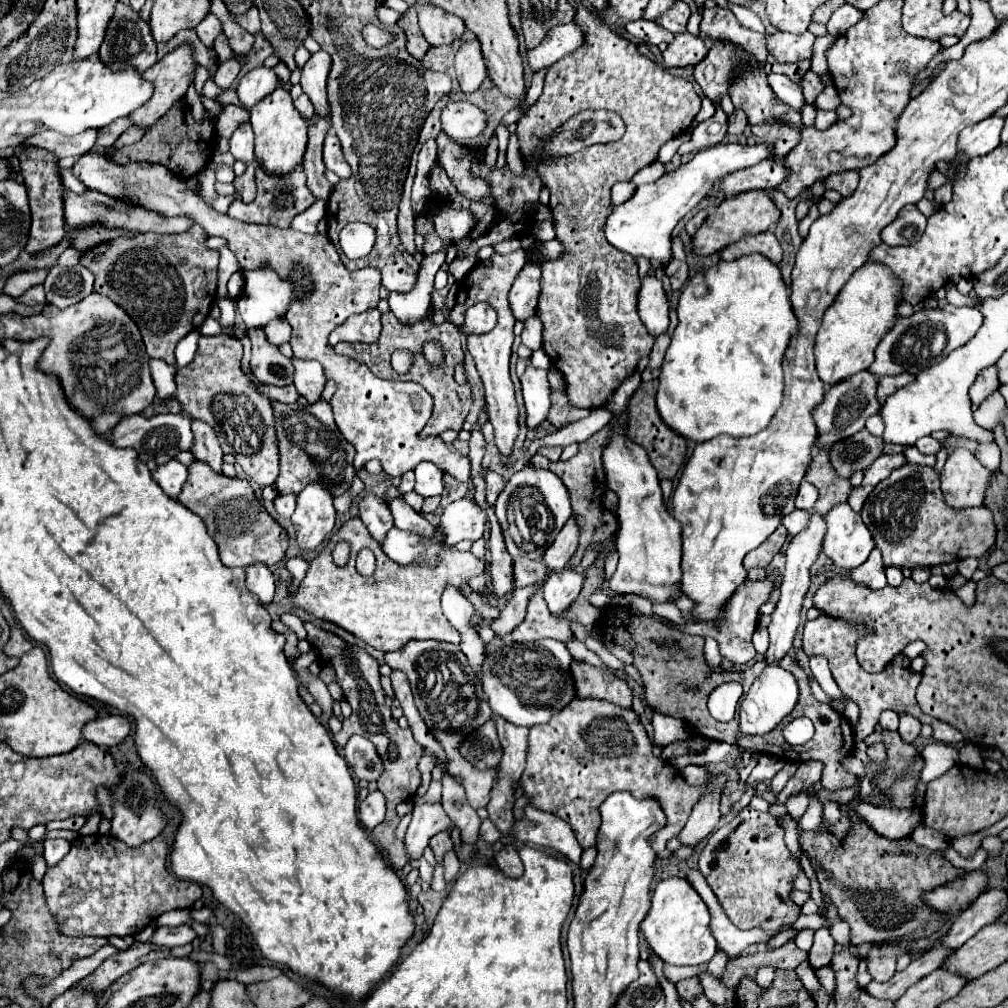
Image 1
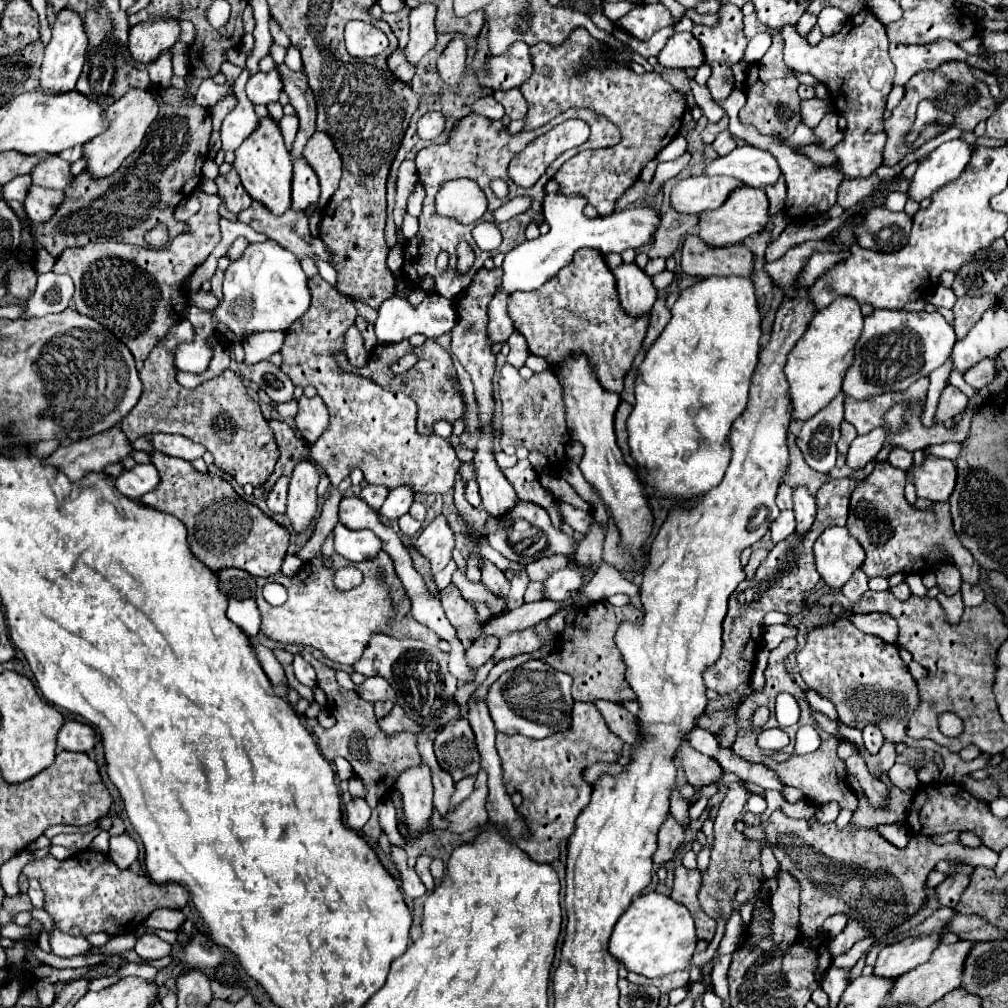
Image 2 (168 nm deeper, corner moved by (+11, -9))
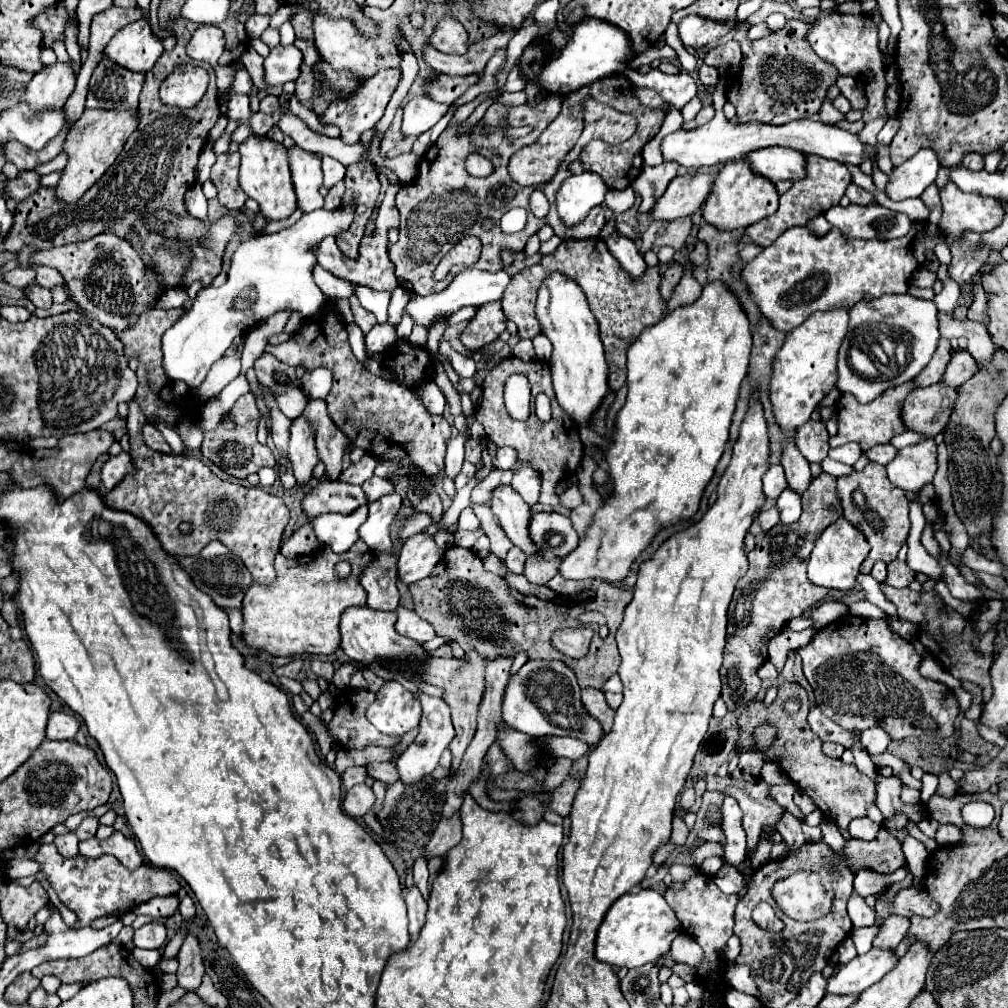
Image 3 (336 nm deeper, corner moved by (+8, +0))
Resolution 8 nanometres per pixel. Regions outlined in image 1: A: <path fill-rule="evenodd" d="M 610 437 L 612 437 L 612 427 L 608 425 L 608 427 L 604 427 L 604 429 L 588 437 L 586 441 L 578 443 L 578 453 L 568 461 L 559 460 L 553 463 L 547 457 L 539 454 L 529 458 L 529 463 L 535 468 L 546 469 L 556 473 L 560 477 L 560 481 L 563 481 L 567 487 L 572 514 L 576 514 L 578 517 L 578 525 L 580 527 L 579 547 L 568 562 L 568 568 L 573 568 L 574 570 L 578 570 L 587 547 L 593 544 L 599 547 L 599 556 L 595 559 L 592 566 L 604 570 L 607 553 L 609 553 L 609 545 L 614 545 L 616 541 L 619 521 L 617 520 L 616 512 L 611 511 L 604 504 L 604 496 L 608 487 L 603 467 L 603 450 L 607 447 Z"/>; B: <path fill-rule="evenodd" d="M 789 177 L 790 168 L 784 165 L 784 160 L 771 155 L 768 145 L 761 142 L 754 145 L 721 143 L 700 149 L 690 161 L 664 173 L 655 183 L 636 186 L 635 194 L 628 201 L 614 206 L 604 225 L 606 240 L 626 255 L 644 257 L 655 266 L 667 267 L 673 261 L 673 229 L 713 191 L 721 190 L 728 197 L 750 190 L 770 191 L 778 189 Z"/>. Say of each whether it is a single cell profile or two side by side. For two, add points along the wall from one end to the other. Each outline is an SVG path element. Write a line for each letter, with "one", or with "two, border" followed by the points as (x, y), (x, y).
A: one
B: two, border (771, 155), (750, 166), (726, 174), (713, 187), (715, 189)

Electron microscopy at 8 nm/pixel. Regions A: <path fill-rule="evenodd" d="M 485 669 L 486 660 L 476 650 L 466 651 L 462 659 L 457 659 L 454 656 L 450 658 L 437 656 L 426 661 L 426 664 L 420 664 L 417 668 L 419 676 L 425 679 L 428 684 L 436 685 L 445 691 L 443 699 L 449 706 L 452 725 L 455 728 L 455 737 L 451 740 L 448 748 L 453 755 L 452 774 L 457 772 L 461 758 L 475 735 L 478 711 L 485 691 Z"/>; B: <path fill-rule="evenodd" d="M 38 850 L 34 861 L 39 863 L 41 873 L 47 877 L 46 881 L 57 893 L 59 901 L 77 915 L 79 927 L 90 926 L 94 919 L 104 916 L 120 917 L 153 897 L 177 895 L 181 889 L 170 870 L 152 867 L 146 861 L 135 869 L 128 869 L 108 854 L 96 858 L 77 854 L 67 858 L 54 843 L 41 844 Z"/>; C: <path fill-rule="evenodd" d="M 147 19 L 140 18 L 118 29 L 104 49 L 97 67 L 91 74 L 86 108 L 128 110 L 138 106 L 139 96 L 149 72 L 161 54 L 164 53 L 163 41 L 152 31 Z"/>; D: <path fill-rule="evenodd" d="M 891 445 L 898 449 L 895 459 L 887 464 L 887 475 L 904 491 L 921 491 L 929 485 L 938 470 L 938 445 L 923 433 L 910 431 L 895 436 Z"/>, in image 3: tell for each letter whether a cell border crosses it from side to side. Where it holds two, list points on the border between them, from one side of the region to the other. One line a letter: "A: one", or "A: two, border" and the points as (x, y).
A: one
B: one
C: two, border (104, 54), (130, 70), (145, 72)
D: two, border (927, 439), (902, 446), (898, 449)

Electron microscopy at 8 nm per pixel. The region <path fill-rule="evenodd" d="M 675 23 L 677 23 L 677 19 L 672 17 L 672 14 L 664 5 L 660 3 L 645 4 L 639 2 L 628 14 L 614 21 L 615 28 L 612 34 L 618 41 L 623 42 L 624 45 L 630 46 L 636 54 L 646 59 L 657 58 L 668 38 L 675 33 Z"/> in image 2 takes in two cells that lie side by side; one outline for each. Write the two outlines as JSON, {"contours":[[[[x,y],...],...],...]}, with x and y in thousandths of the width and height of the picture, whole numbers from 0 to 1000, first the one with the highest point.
{"contours":[[[[634,2],[623,14],[609,21],[609,27],[633,41],[643,41],[651,31],[670,25],[672,19],[657,4]]],[[[666,25],[651,31],[643,41],[633,41],[633,39],[625,37],[623,33],[620,33],[618,30],[611,27],[607,31],[607,34],[613,39],[613,41],[618,42],[619,45],[621,44],[625,46],[631,54],[634,54],[641,59],[652,58],[655,51],[657,51],[657,48],[659,48],[663,38],[670,33],[669,26],[670,25]]]]}

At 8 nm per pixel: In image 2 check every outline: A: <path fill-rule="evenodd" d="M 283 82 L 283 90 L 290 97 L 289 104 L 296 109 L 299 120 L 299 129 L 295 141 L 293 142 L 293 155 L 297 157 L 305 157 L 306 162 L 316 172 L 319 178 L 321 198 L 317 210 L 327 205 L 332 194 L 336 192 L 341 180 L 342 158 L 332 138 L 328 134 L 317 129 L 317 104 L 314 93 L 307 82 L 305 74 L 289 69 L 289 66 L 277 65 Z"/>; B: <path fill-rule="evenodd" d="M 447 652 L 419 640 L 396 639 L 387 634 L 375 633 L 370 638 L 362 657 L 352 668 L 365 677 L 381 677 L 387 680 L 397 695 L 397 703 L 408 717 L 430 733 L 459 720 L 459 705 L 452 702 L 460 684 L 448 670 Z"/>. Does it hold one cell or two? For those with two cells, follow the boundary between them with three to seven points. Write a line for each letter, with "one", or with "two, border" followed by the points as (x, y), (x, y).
A: two, border (316, 128), (303, 146), (303, 156)
B: one

